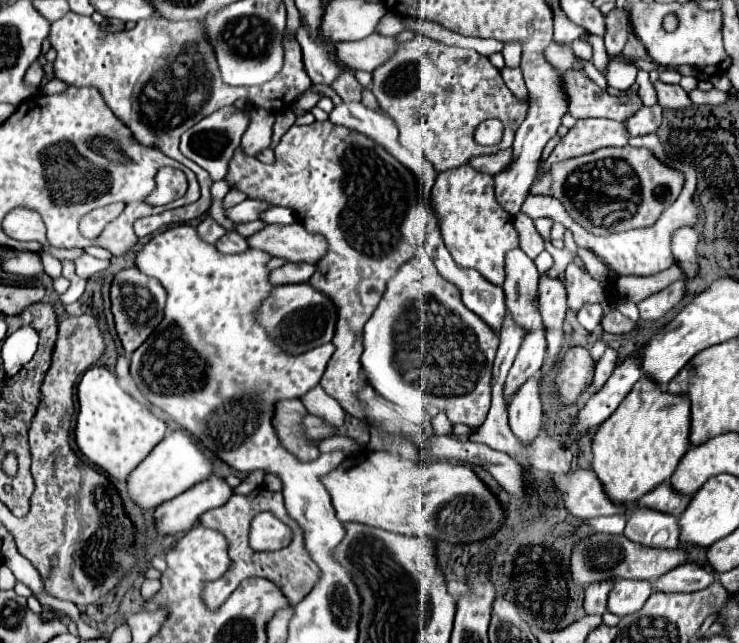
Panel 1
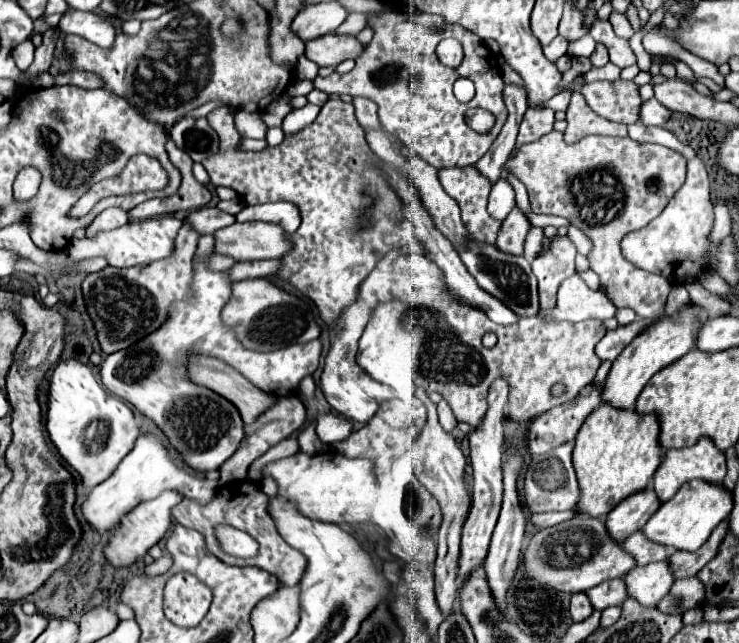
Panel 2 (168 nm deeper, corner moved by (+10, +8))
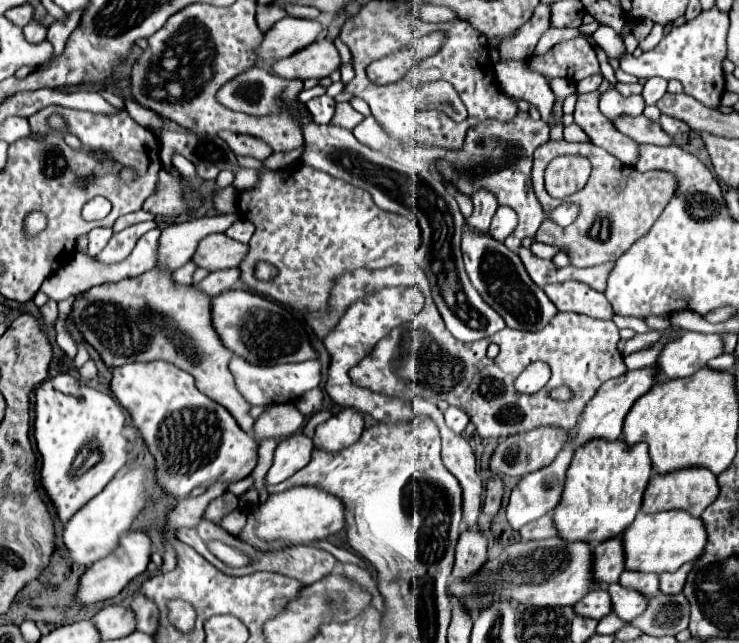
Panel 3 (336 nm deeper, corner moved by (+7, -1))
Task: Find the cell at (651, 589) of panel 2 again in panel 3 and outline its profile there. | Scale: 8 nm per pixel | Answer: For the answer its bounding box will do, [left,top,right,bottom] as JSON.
[608,582,650,622]

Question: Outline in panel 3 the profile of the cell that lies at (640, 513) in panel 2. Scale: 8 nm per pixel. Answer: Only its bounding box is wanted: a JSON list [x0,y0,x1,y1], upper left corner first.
[594,534,624,586]

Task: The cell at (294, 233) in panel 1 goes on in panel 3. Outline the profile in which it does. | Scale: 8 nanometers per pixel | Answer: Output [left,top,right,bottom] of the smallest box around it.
[192,234,248,272]

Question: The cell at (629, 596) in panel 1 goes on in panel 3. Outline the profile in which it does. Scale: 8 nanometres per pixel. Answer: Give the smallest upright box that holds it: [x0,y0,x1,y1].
[574,588,612,620]

